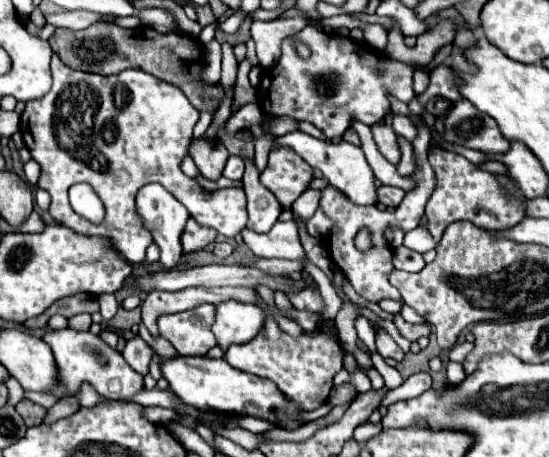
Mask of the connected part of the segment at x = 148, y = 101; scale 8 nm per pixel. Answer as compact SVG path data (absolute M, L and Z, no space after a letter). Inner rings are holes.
M55 54L51 58L51 74L53 74L51 90L43 98L27 102L27 108L21 114L21 134L23 134L25 146L29 148L33 160L39 162L39 166L41 166L39 188L43 188L51 194L49 214L55 222L65 224L85 236L97 234L103 238L111 238L115 248L131 264L143 264L145 252L147 252L149 244L153 244L153 236L145 228L141 216L137 216L135 196L141 186L149 184L149 182L157 182L157 184L165 186L173 196L179 196L179 200L189 208L189 214L201 226L215 228L225 238L235 238L235 234L239 234L245 228L247 200L245 200L245 192L241 188L223 188L223 190L205 192L197 184L195 178L185 176L181 170L181 160L187 154L187 146L193 136L193 126L199 120L199 110L193 108L193 104L187 100L187 96L177 86L157 80L155 76L141 72L141 70L123 70L121 74L115 74L115 76L87 74L87 72L73 70L73 68L61 64L59 56L55 56ZM75 182L87 182L97 192L97 196L103 200L103 206L105 206L103 222L93 224L73 212L69 198L67 198L67 190Z

